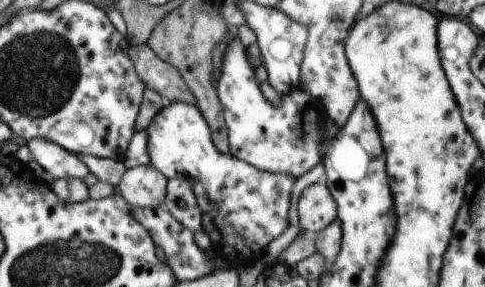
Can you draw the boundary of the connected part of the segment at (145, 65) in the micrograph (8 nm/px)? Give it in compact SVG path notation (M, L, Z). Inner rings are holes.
M149 44L131 47L130 54L144 82L167 103L183 102L196 105L195 96L190 92L179 72L158 58Z

